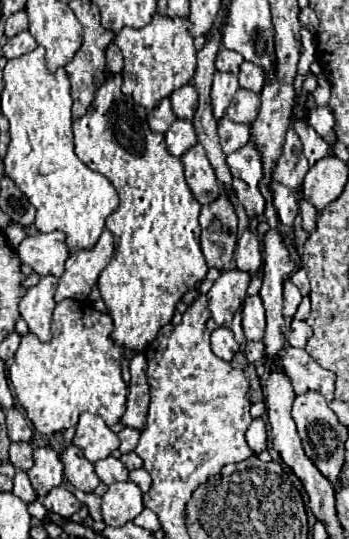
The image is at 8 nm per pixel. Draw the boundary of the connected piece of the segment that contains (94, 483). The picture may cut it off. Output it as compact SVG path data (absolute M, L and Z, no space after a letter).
M67 446L61 454L61 462L65 466L65 478L83 492L93 492L99 486L99 478L95 474L93 464L83 456L79 446Z

